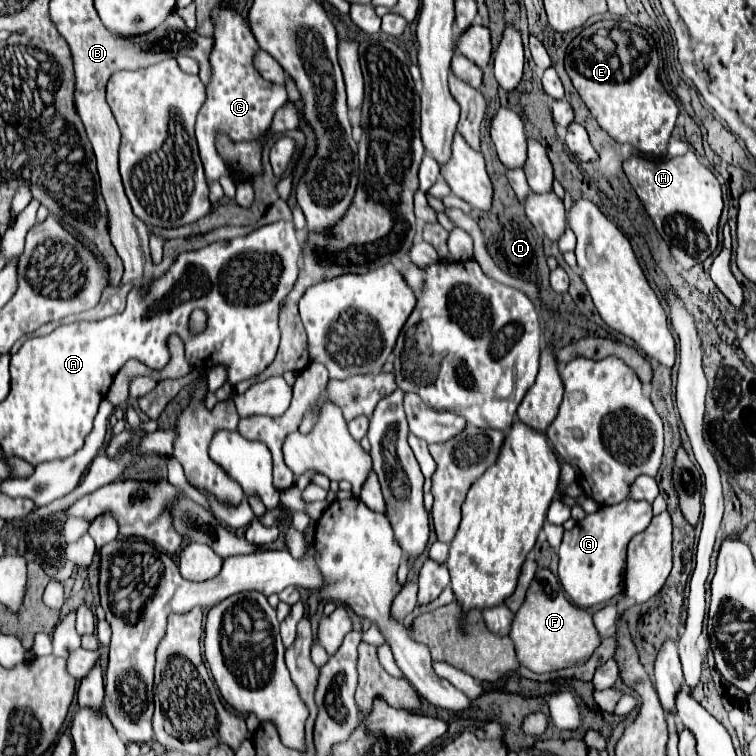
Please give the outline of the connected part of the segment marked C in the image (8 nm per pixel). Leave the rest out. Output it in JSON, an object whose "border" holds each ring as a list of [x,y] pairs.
{"border":[[[230,4],[218,6],[212,18],[216,44],[210,62],[214,72],[212,82],[206,88],[206,102],[196,118],[196,141],[206,178],[218,180],[220,176],[230,174],[230,170],[222,164],[222,158],[214,150],[214,132],[231,133],[233,142],[256,140],[268,130],[274,112],[288,100],[288,96],[282,84],[272,84],[254,70],[252,56],[258,50],[258,44],[246,24],[246,18],[242,18]]]}

